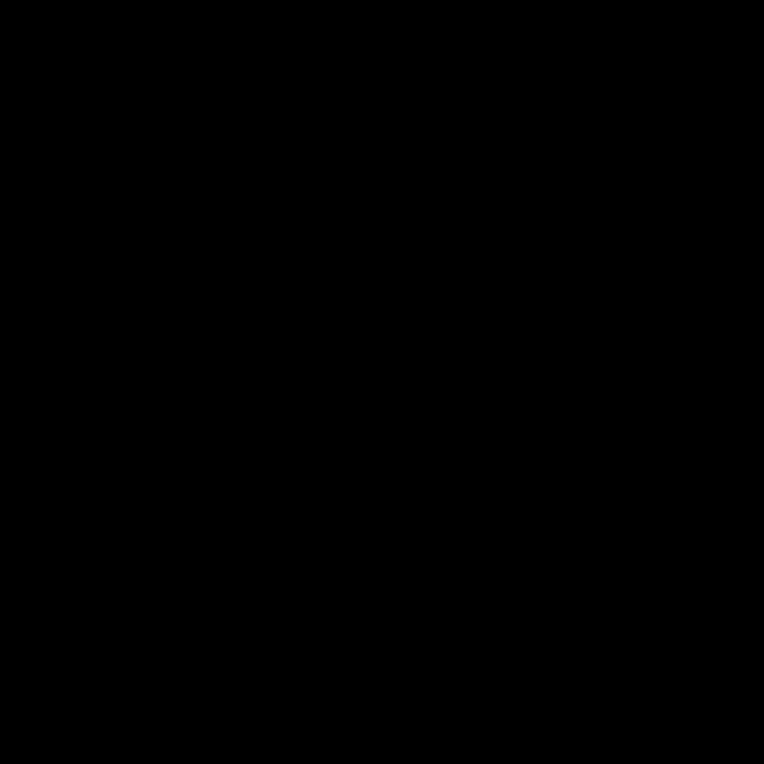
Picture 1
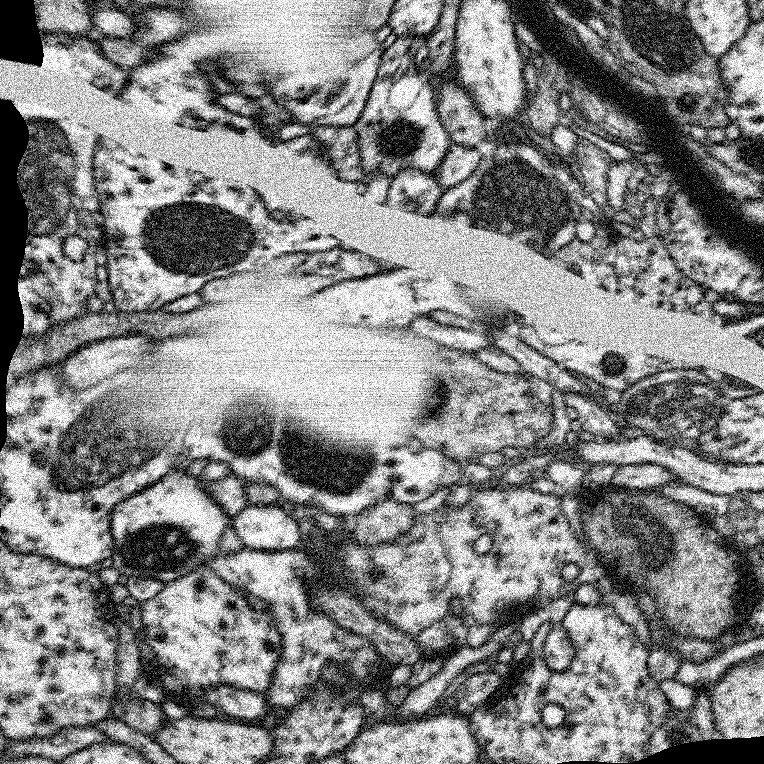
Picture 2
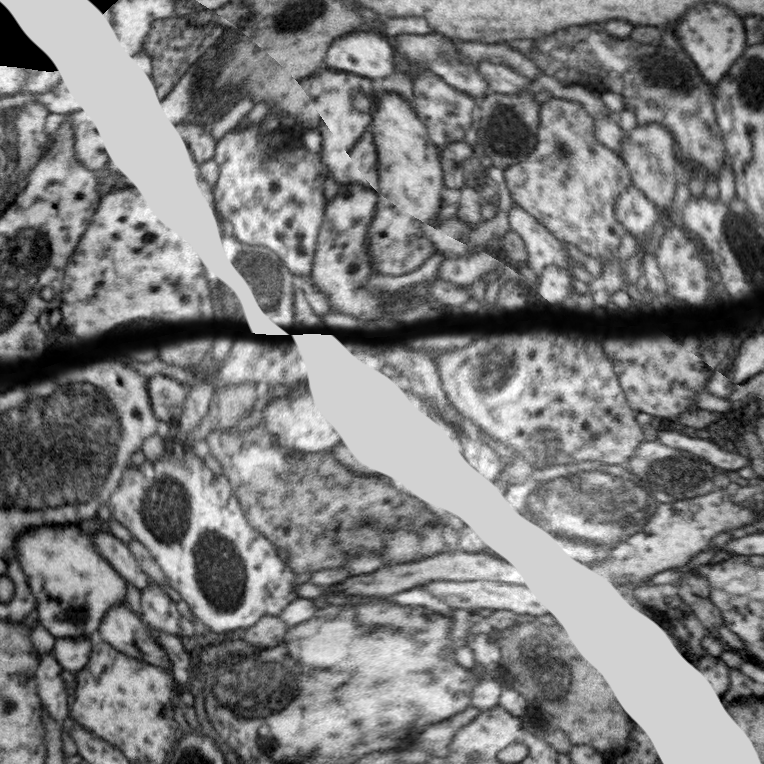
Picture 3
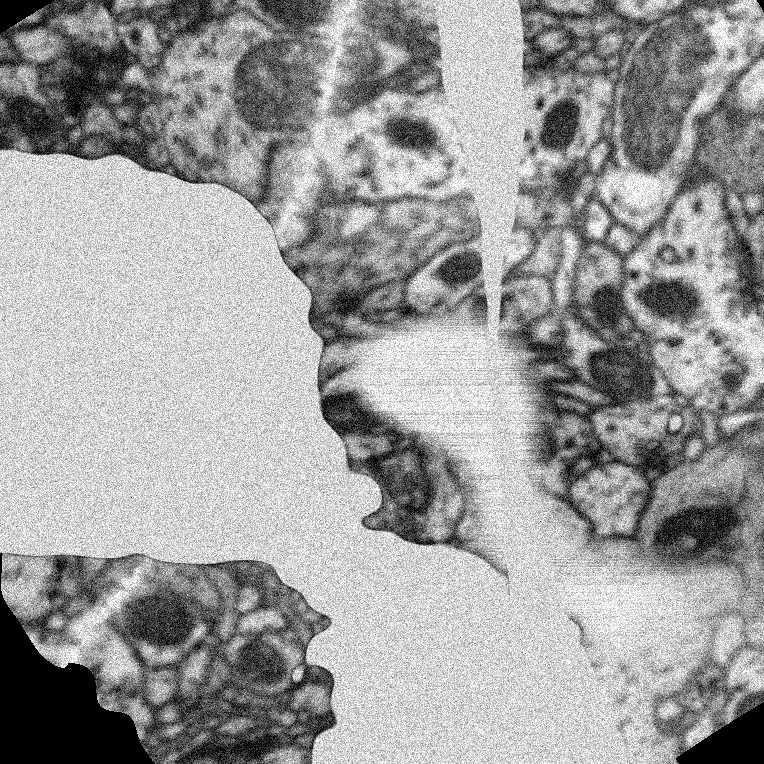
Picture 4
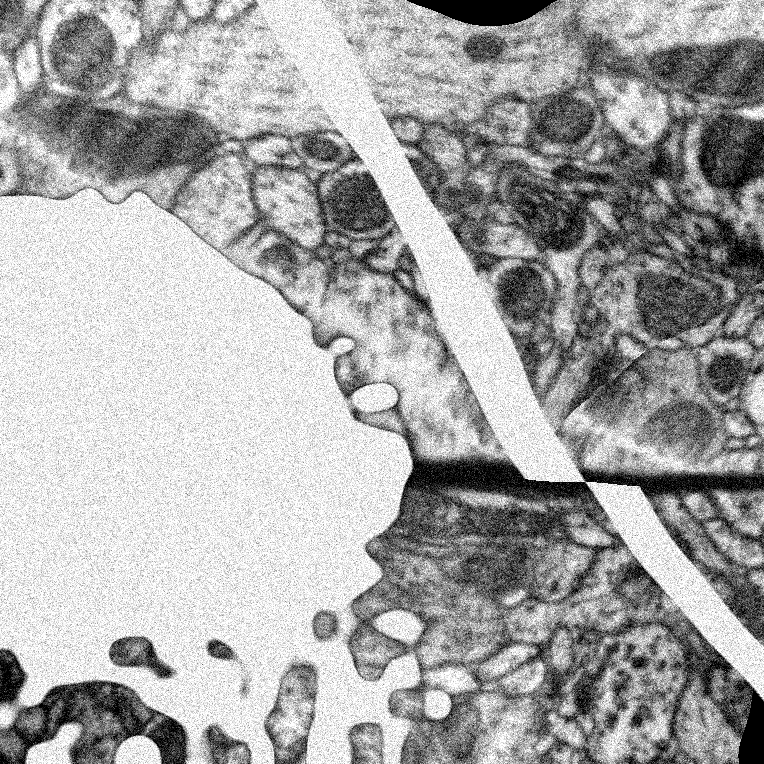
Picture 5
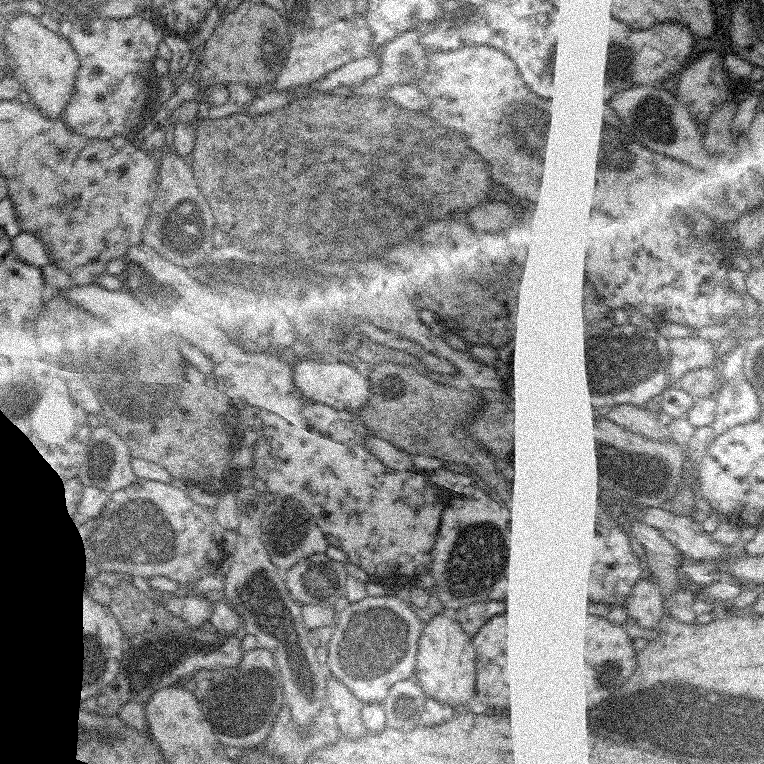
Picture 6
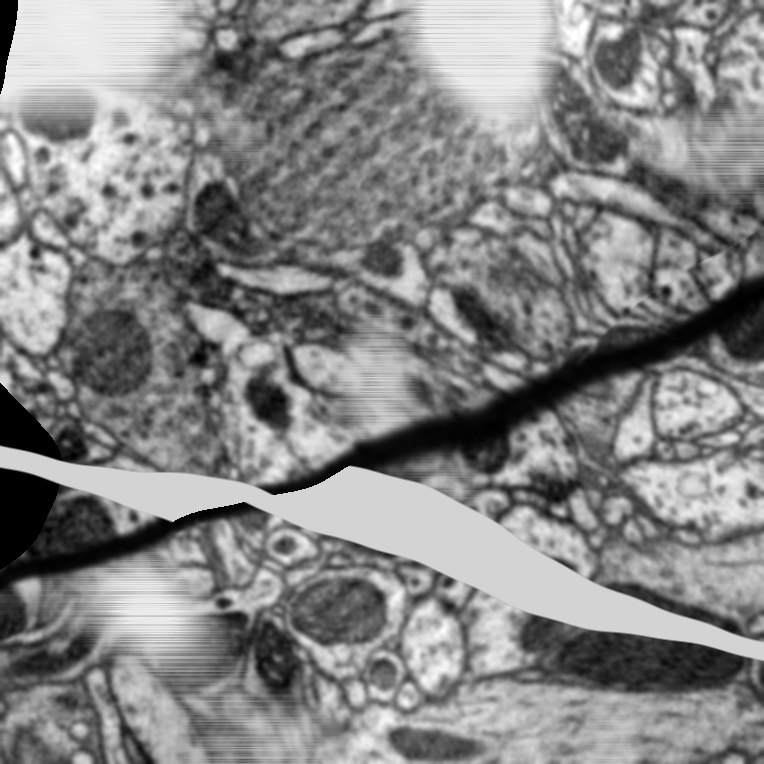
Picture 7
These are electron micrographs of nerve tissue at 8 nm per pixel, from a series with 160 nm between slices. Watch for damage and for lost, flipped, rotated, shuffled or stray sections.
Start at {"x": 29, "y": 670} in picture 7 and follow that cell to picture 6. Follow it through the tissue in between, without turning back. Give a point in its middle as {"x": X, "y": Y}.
{"x": 149, "y": 661}

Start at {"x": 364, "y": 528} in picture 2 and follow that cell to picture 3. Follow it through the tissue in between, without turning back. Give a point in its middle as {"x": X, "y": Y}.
{"x": 268, "y": 632}

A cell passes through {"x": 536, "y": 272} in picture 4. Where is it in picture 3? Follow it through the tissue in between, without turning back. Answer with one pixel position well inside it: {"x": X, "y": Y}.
{"x": 227, "y": 408}

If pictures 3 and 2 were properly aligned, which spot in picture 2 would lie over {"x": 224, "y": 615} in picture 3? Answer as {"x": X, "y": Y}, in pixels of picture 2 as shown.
{"x": 336, "y": 506}

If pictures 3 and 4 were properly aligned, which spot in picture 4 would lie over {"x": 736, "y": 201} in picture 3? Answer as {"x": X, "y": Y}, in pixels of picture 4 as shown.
{"x": 268, "y": 725}

